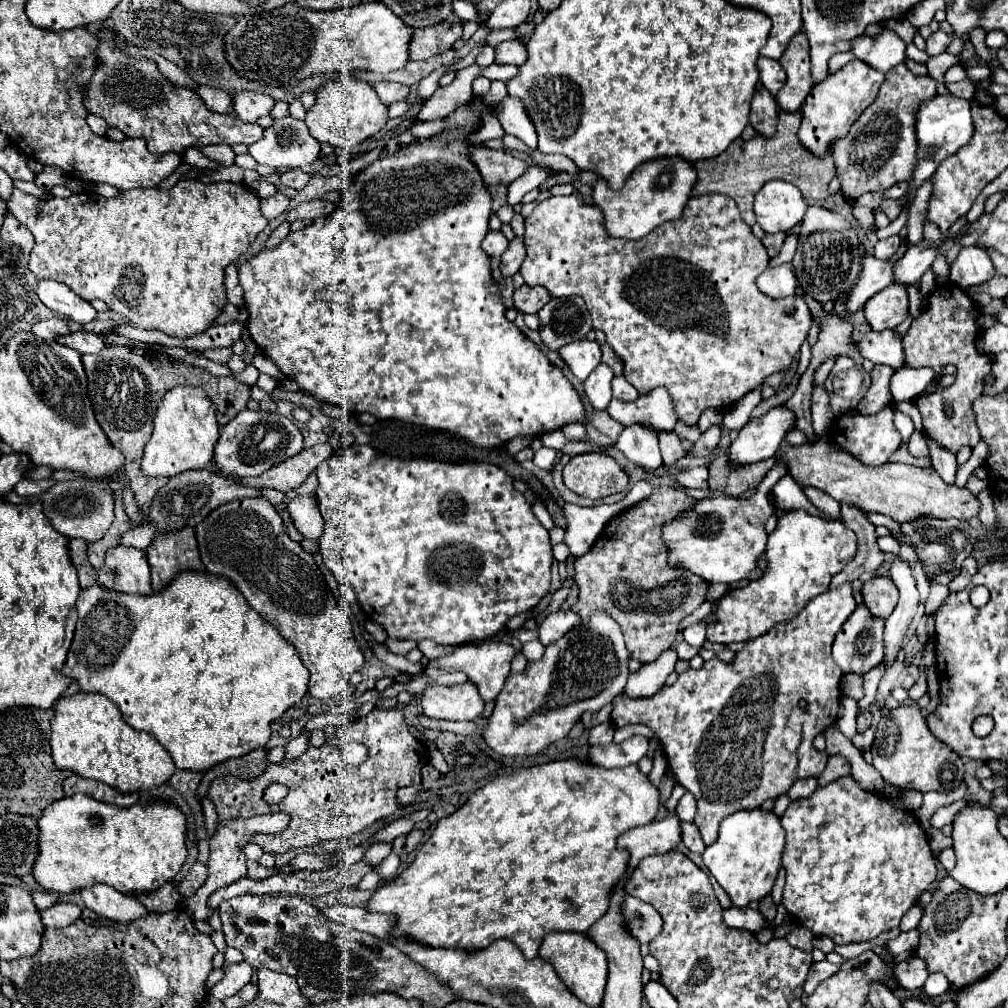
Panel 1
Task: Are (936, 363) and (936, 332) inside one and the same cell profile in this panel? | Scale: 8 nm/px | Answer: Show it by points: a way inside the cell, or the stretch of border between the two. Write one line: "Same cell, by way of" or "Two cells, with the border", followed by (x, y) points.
Same cell, by way of (929, 353), (924, 342)

